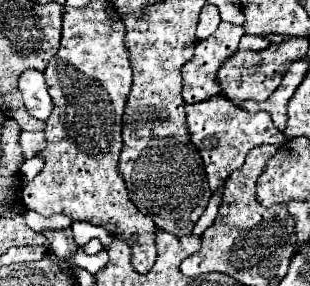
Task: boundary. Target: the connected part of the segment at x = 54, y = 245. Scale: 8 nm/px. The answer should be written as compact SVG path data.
M50 228L50 230L44 230L42 234L50 240L50 248L60 260L66 260L66 256L72 256L78 250L78 244L74 242L70 228L64 228L64 230Z

